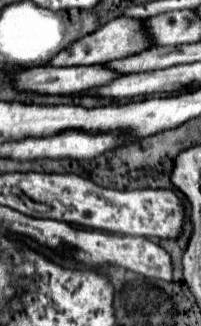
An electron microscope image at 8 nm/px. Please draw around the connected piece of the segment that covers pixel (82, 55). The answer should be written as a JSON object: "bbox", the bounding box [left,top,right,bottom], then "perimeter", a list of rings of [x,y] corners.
{"bbox":[48,18,150,66],"perimeter":[[[114,18],[110,22],[106,22],[102,28],[98,28],[92,34],[86,34],[84,38],[72,42],[70,46],[66,46],[64,50],[60,50],[48,66],[90,66],[90,64],[104,64],[110,60],[118,60],[118,58],[126,58],[132,56],[136,52],[142,52],[146,48],[150,48],[148,36],[140,26],[142,20],[134,20],[134,18]]]}

